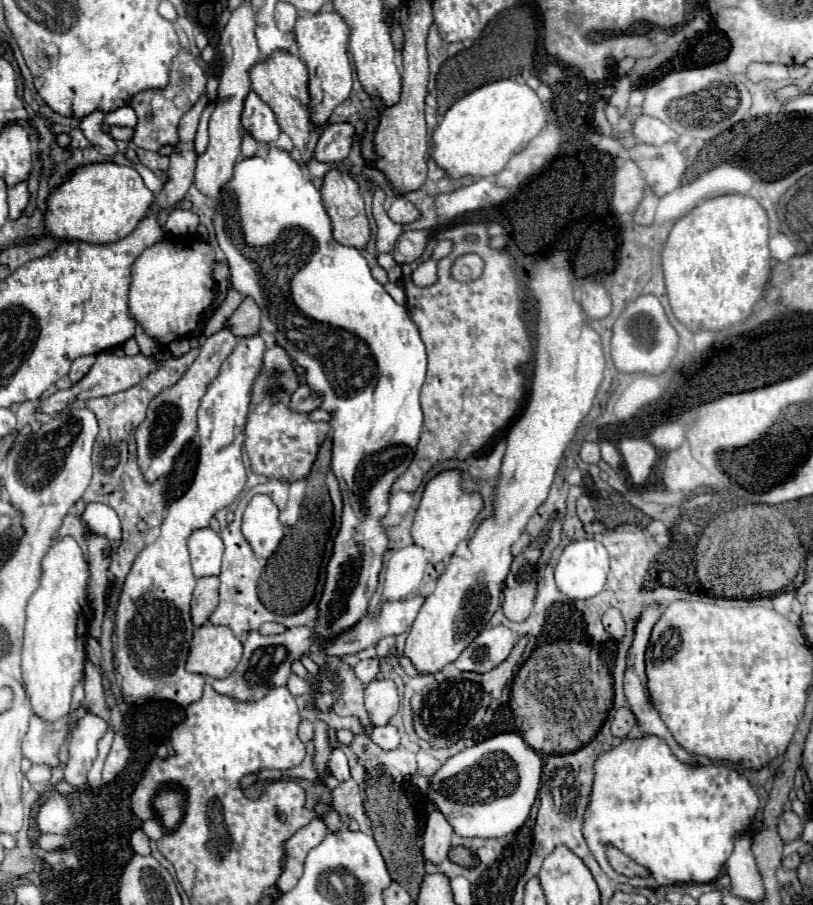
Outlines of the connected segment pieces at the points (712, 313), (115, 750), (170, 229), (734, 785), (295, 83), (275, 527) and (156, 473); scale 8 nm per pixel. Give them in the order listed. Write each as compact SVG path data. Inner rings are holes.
M717 196L683 216L663 248L665 286L675 318L693 332L721 332L745 322L767 292L773 268L767 236L767 212L751 196Z
M117 732L115 738L113 738L113 746L109 750L109 756L105 760L105 768L103 768L103 782L111 782L127 764L131 756L131 750L129 750L129 744L127 744L127 738Z
M175 208L171 210L167 224L165 224L165 232L173 238L181 238L181 236L193 236L195 230L199 226L199 216L191 210L181 210Z
M643 736L637 740L625 738L613 750L603 752L595 760L593 770L595 776L589 806L583 814L585 842L609 878L621 884L629 884L633 888L713 882L719 876L725 860L729 858L729 852L733 850L733 836L739 836L749 828L759 808L759 798L743 774L739 774L733 768L715 764L681 764L669 752L669 746L657 736ZM605 844L617 846L623 854L633 858L637 864L645 866L651 872L651 878L621 878L621 874L617 874L607 862Z
M275 50L271 56L257 62L249 70L249 76L251 76L251 88L259 94L259 98L265 104L271 106L279 128L293 140L295 148L301 154L301 160L303 162L311 160L313 148L317 144L317 136L321 134L321 130L311 122L311 116L309 116L309 94L307 94L309 76L307 76L305 64L299 60L299 56L287 50Z
M253 496L243 514L243 532L259 558L269 558L283 538L285 524L279 522L279 508L265 496Z
M227 328L219 330L217 334L207 338L205 344L201 346L199 356L191 364L191 368L179 378L179 382L175 386L171 386L171 388L161 390L149 402L147 416L145 416L145 420L135 430L139 470L141 470L143 478L145 478L145 482L155 482L155 480L159 480L163 476L169 476L173 472L175 458L195 438L199 400L203 398L203 394L205 394L207 386L211 384L211 380L219 374L221 364L233 352L235 344L237 344L237 338Z

